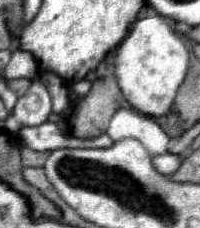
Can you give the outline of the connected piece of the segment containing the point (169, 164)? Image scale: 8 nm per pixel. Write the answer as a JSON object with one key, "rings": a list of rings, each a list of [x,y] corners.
{"rings":[[[169,152],[153,158],[153,166],[155,166],[161,174],[165,174],[165,176],[171,176],[173,172],[177,172],[177,168],[181,166],[181,162],[183,162],[183,156],[179,156],[179,154],[169,154]]]}

